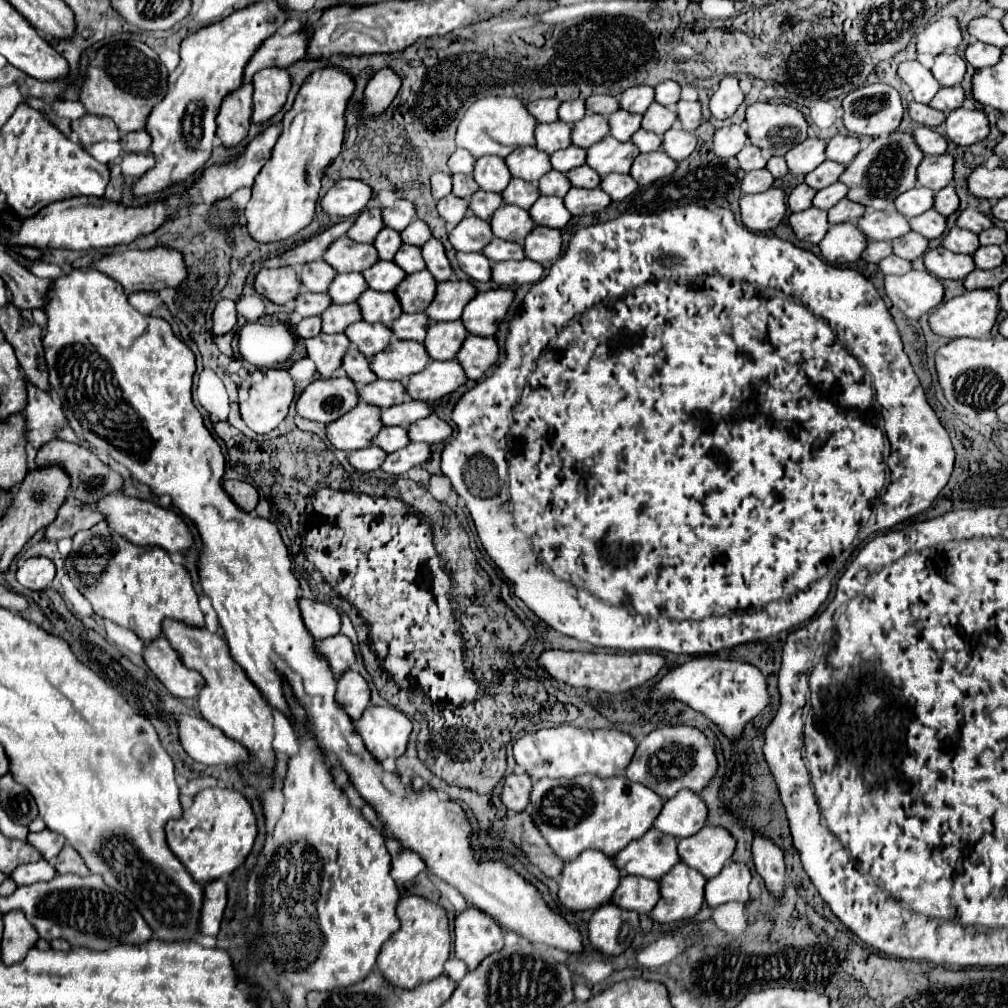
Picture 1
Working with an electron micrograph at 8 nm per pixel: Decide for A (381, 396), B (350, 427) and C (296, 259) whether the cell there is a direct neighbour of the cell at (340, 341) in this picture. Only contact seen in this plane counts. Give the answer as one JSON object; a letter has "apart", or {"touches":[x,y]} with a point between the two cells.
{"A":"apart","B":"apart","C":"apart"}

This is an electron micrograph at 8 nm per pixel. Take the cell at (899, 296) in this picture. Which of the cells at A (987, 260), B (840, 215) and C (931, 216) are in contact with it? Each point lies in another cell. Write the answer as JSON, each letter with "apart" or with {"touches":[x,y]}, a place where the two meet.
{"A":"apart","B":"apart","C":"apart"}

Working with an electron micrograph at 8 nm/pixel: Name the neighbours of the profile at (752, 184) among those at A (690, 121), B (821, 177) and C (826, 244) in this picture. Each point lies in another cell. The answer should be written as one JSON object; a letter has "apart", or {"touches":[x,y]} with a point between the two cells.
{"A":"apart","B":"apart","C":"apart"}

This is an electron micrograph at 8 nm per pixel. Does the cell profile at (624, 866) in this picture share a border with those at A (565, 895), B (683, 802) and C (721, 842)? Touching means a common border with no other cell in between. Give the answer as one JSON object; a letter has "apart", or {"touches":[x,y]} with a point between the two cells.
{"A":{"touches":[616,867]},"B":{"touches":[665,833]},"C":{"touches":[677,852]}}

